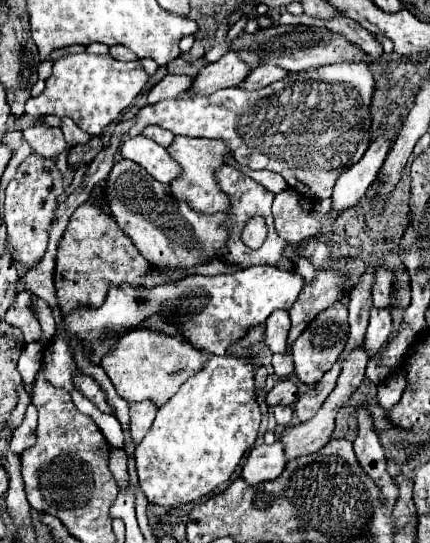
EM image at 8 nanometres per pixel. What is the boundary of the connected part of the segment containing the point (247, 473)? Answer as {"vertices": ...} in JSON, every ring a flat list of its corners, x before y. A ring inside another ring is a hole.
{"vertices":[[277,439,271,445,263,443,259,447,253,447,243,465,241,475,249,485,257,485,257,483,279,477,283,473,285,465,287,465,287,459,285,459,285,451,283,451,283,443,281,443,281,439]]}

